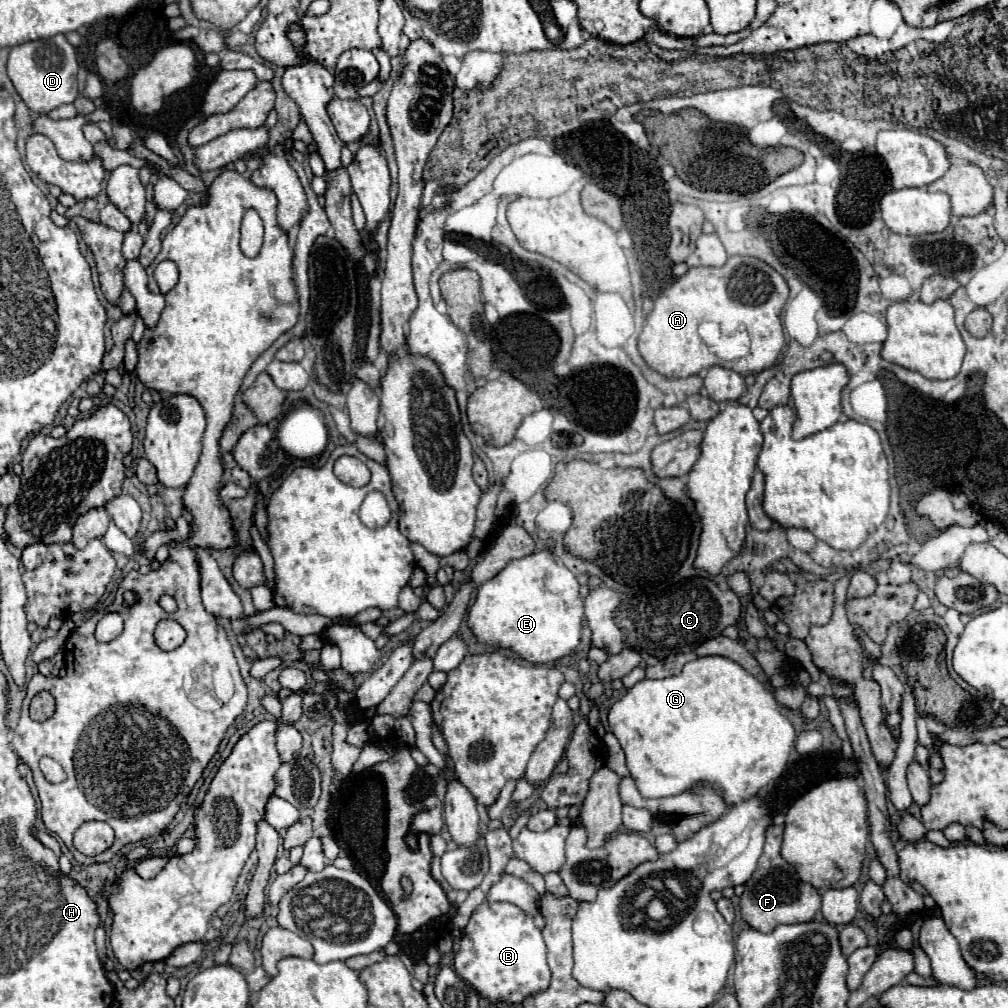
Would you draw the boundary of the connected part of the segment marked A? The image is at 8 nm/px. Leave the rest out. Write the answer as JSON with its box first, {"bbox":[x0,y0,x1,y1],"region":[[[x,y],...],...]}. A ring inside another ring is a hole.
{"bbox":[638,256,788,378],"region":[[[730,256],[722,268],[690,268],[682,278],[678,278],[656,298],[654,308],[648,314],[646,326],[640,334],[638,350],[652,370],[668,378],[688,378],[692,374],[698,374],[702,368],[710,368],[714,364],[732,368],[742,376],[750,372],[762,372],[776,364],[778,354],[784,348],[780,312],[786,304],[786,298],[788,284],[782,278],[782,274],[778,274],[770,264],[752,256]],[[706,324],[718,326],[718,342],[724,342],[724,346],[734,344],[734,352],[726,352],[714,346],[714,342],[704,334]]]}

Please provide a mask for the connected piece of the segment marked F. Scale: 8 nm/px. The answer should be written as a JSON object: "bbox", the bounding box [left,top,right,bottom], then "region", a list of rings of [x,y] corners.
{"bbox":[740,826,820,932],"region":[[[770,826],[766,832],[766,844],[764,852],[758,860],[758,868],[754,872],[754,884],[752,878],[744,884],[744,894],[740,896],[740,914],[742,918],[760,932],[772,932],[780,924],[800,924],[810,922],[814,914],[820,910],[820,894],[814,886],[800,882],[798,874],[792,864],[788,864],[780,856],[782,846],[782,826]]]}

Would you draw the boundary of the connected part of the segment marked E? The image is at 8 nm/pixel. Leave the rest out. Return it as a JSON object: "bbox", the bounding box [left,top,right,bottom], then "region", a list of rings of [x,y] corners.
{"bbox":[468,550,584,664],"region":[[[540,550],[508,566],[478,588],[474,606],[468,612],[468,626],[478,642],[510,648],[534,664],[548,664],[568,656],[582,634],[584,604],[576,576],[554,560],[550,550]]]}

